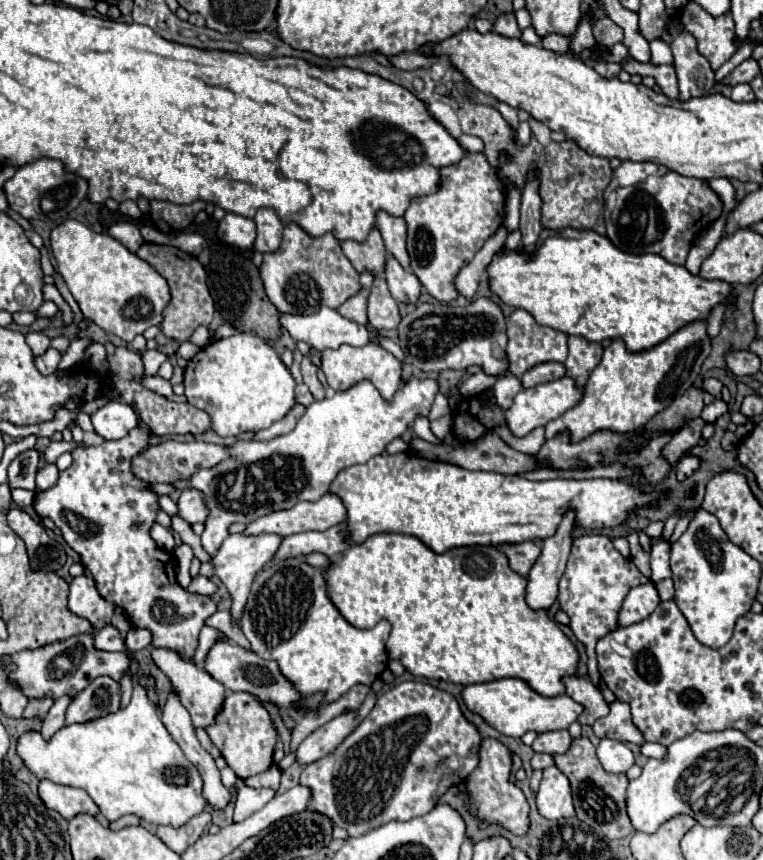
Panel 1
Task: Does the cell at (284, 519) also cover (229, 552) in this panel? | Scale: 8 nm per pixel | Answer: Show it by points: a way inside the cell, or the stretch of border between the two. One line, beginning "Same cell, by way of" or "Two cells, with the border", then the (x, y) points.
Two cells, with the border (242, 533), (245, 536), (260, 536), (272, 534), (283, 537)

